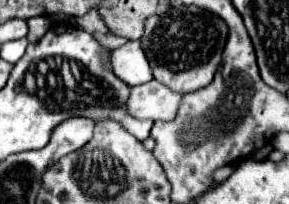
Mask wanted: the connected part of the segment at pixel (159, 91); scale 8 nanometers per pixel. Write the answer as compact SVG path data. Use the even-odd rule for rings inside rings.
M152 79L144 85L130 87L126 107L128 107L128 113L136 119L172 121L172 117L176 117L180 97L182 95L172 93L172 89Z

